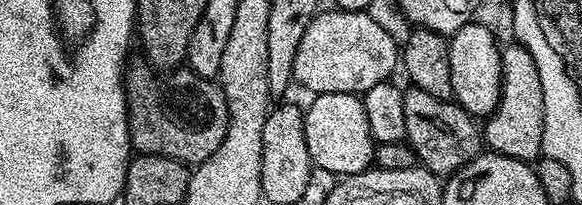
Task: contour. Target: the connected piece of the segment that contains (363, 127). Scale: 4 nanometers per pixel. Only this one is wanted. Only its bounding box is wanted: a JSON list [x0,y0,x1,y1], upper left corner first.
[303,93,377,177]

